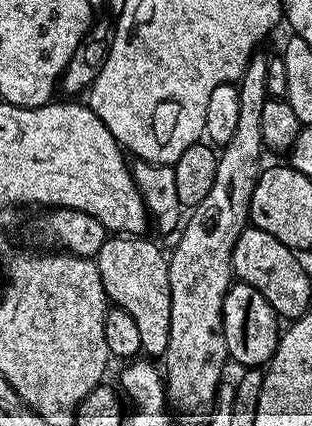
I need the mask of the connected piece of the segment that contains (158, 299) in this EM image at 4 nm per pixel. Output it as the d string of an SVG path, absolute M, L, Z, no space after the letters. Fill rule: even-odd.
M124 234L110 235L103 242L103 246L96 254L99 278L103 282L105 298L114 308L127 310L131 318L139 325L139 338L141 351L146 357L164 357L167 350L167 341L171 338L171 282L169 281L169 261L166 253L161 253L161 248L151 241L145 240L144 235L127 236Z

